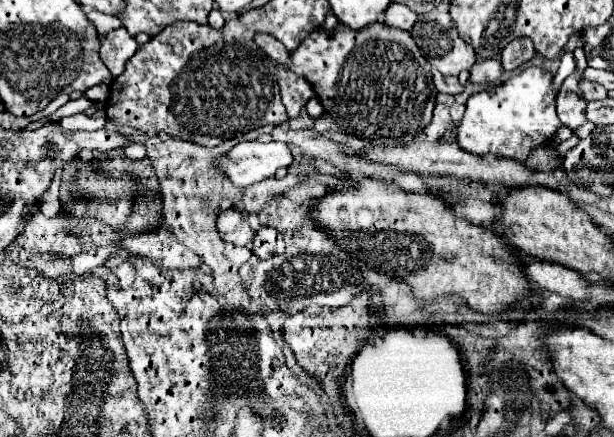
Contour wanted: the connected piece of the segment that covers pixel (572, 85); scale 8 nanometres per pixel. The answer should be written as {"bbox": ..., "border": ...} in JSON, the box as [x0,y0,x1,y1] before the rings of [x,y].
{"bbox":[557,47,587,129],"border":[[[581,47],[573,51],[573,57],[577,63],[575,71],[563,81],[559,97],[557,97],[557,115],[569,129],[575,129],[587,121],[585,117],[587,101],[583,99],[581,89],[579,89],[579,81],[583,77],[583,71],[587,69],[587,59]]]}

